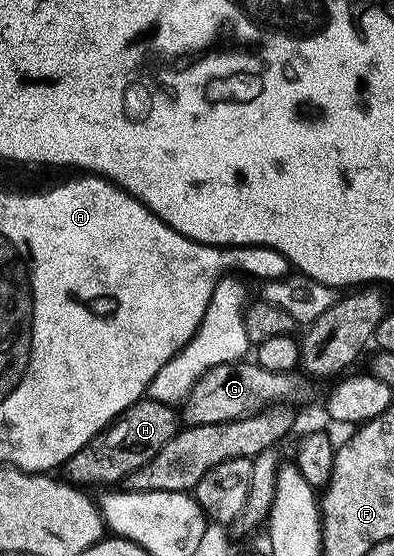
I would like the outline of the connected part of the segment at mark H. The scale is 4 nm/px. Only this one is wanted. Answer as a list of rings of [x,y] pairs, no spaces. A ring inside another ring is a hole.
[[[142,399],[130,407],[122,417],[117,418],[112,425],[108,425],[99,436],[91,439],[91,443],[87,443],[87,447],[83,447],[83,451],[79,451],[79,455],[72,457],[63,466],[63,473],[66,473],[64,476],[77,487],[89,487],[85,485],[109,485],[105,487],[113,487],[116,486],[113,485],[116,481],[125,483],[133,473],[147,467],[159,455],[159,451],[163,451],[163,447],[167,447],[167,443],[171,443],[171,439],[177,437],[178,432],[179,413],[174,406],[164,405],[152,399]]]

